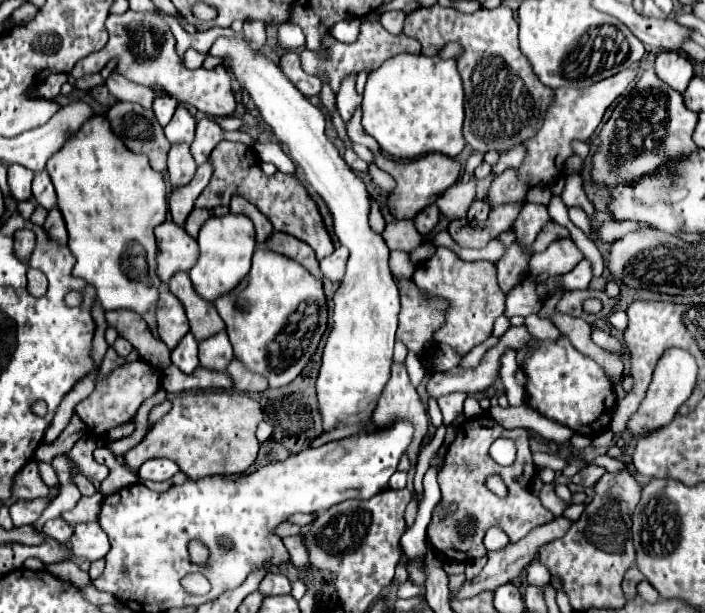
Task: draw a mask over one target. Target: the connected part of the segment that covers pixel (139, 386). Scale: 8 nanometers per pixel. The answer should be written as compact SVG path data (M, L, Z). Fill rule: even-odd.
M146 361L128 363L128 365L112 371L100 385L96 385L94 393L76 405L76 413L86 423L90 433L104 435L112 427L118 427L118 425L134 419L138 407L160 389L160 377L162 375L154 373Z

